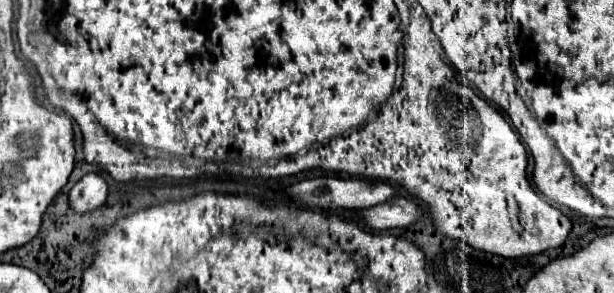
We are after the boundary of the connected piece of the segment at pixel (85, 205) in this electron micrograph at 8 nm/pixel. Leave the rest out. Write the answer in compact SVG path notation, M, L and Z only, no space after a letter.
M89 172L85 174L69 192L69 202L75 212L91 212L99 208L107 200L107 182L101 174Z

